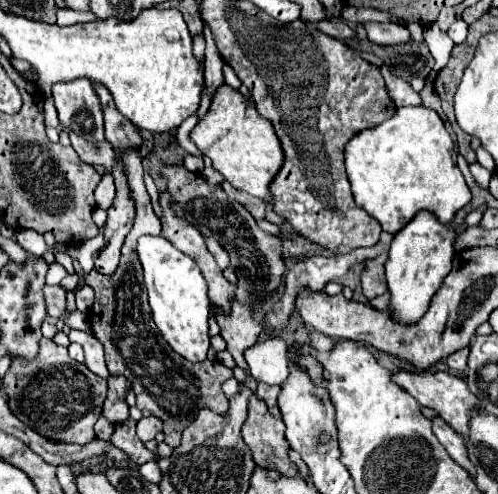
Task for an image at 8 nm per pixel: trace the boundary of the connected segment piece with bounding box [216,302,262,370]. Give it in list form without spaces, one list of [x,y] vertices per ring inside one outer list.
[[[232,302],[232,318],[228,318],[222,308],[218,308],[218,324],[220,324],[220,336],[228,342],[228,352],[234,356],[236,364],[244,370],[248,370],[248,364],[244,360],[244,350],[252,346],[260,332],[262,326],[252,318],[252,312],[248,306],[242,306],[238,302]]]

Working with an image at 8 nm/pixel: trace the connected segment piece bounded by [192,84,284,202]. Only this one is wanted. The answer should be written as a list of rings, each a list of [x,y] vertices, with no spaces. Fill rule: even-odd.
[[[222,84],[210,104],[208,114],[192,130],[192,140],[234,188],[262,198],[264,202],[272,200],[270,184],[284,164],[284,150],[272,124],[258,114],[250,98],[242,96],[228,84]]]

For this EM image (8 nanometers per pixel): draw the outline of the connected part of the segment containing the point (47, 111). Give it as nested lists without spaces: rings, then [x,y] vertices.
[[[46,98],[44,102],[44,116],[46,116],[46,126],[54,126],[58,128],[58,114],[56,114],[56,108],[54,108],[54,102],[52,98]]]

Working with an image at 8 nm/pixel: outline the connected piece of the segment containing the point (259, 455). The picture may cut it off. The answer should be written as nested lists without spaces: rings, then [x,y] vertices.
[[[256,394],[248,400],[248,418],[242,424],[242,438],[252,450],[258,466],[274,468],[284,476],[298,476],[298,466],[288,458],[290,446],[284,436],[284,422],[268,412],[264,400]]]

